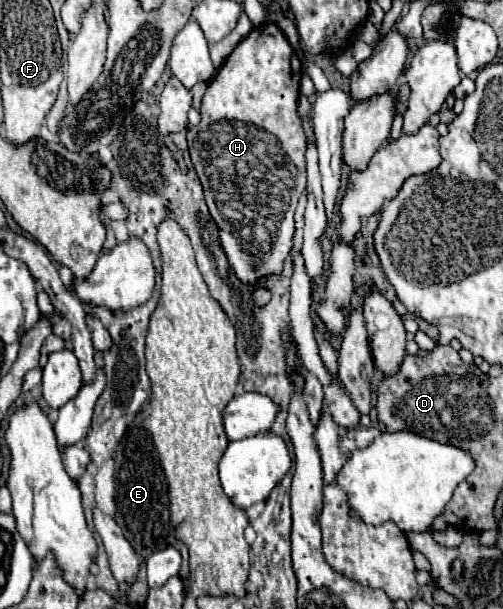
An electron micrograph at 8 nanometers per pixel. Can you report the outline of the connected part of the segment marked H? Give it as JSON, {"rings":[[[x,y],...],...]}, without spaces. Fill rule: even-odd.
{"rings":[[[267,21],[255,27],[225,63],[217,69],[215,77],[201,103],[201,121],[187,129],[187,143],[193,167],[201,181],[205,201],[213,221],[219,227],[219,241],[227,255],[229,267],[235,277],[251,287],[255,305],[267,305],[271,291],[259,285],[261,279],[281,275],[283,263],[291,253],[293,239],[293,213],[301,193],[305,191],[305,133],[301,121],[297,121],[297,97],[299,97],[301,61],[279,25]]]}

